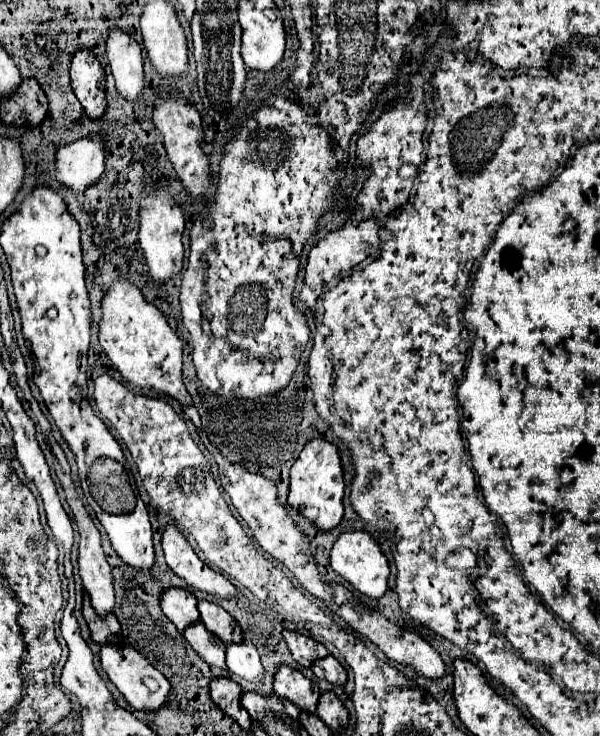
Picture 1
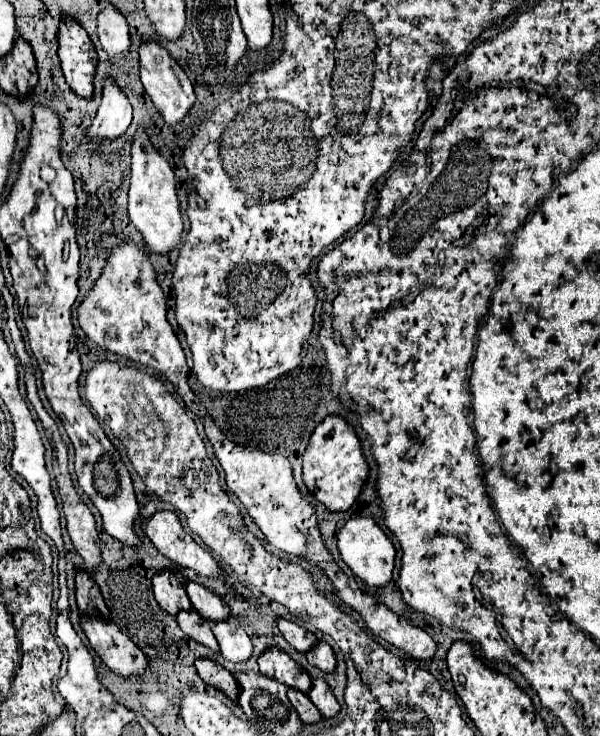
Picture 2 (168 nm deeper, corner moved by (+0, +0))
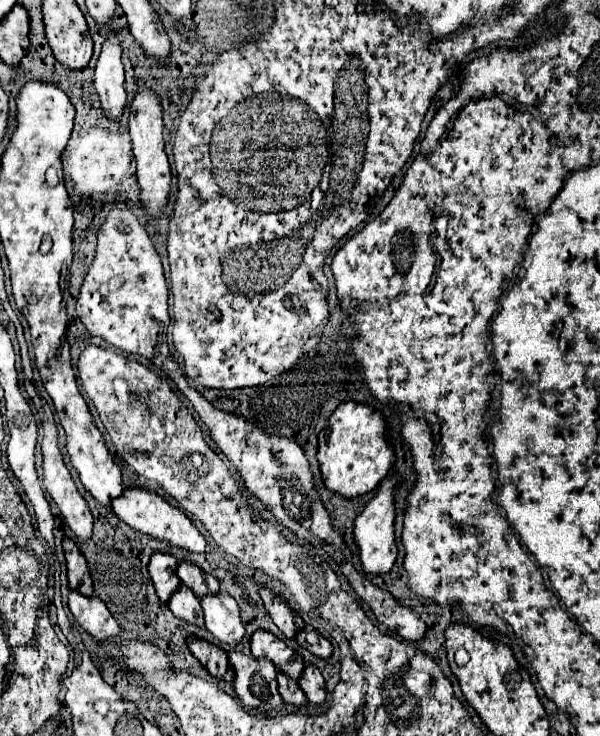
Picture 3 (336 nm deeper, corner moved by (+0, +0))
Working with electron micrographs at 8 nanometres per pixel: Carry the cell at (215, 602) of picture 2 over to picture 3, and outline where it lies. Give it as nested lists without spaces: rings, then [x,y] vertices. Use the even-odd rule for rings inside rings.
[[[180,563],[178,569],[176,569],[176,575],[180,577],[180,581],[188,589],[192,589],[192,593],[196,597],[218,593],[218,581],[212,575],[208,575],[202,569],[198,569],[196,565],[192,565],[192,563]]]

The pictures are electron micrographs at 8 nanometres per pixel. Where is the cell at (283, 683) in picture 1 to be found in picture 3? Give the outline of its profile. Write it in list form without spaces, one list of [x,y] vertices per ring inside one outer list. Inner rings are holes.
[[[256,631],[250,641],[252,655],[268,659],[276,665],[276,669],[292,679],[300,679],[300,673],[304,671],[304,663],[296,651],[292,651],[284,641],[274,637],[268,631]]]

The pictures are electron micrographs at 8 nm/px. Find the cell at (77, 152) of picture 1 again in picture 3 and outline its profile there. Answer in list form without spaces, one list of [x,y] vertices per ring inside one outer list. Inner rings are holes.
[[[110,37],[102,47],[94,75],[94,87],[100,95],[102,111],[110,121],[120,121],[126,107],[124,67],[120,55],[122,55],[120,41],[116,37]]]

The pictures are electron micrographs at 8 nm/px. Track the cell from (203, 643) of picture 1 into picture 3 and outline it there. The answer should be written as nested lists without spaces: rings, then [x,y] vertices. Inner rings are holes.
[[[180,585],[180,589],[168,601],[168,607],[176,617],[204,629],[204,615],[202,615],[202,609],[200,609],[200,599],[196,595],[192,595],[188,587]]]

